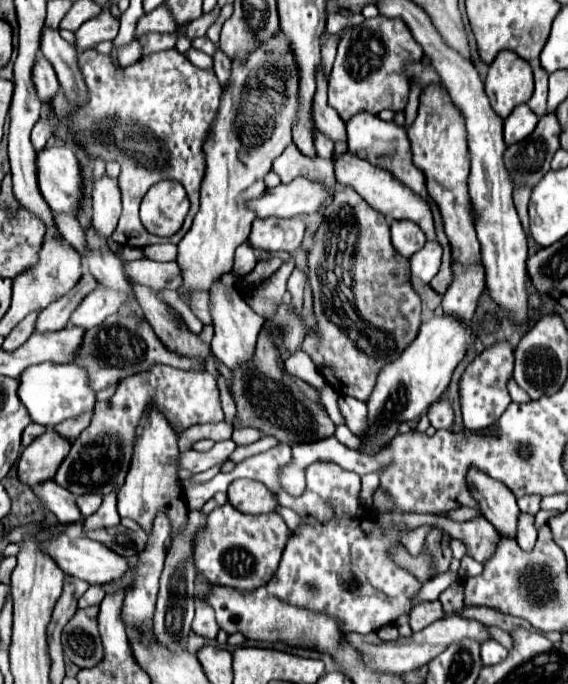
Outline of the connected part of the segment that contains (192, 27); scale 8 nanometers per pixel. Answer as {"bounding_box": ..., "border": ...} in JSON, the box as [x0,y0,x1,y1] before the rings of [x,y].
{"bounding_box":[185,7,219,39],"border":[[[215,7],[209,15],[203,15],[203,17],[199,17],[197,21],[191,21],[185,30],[185,35],[187,35],[188,39],[193,39],[193,37],[201,37],[201,35],[205,35],[207,33],[207,29],[211,27],[211,21],[215,23],[217,21],[217,17],[219,17],[219,7]]]}

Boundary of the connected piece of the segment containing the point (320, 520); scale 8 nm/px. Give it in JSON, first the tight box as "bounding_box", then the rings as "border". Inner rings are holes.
{"bounding_box":[185,443,421,635],"border":[[[279,443],[265,453],[241,461],[231,473],[217,473],[207,483],[189,485],[185,501],[189,509],[201,509],[217,491],[227,491],[237,477],[261,481],[279,505],[293,509],[301,517],[301,525],[289,533],[279,569],[267,583],[267,593],[295,607],[337,619],[343,633],[355,631],[365,635],[395,623],[399,615],[411,609],[411,599],[421,589],[419,579],[393,559],[393,547],[401,543],[399,533],[409,529],[405,525],[381,527],[369,509],[359,503],[361,477],[331,461],[317,461],[307,467],[307,489],[301,497],[283,493],[277,471],[287,461],[291,461],[291,447]]]}

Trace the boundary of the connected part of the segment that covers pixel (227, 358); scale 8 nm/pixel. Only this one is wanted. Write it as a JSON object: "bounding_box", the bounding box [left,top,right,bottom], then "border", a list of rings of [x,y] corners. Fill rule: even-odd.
{"bounding_box":[209,279,265,367],"border":[[[221,279],[215,281],[215,285],[211,285],[209,289],[209,309],[211,309],[211,319],[213,319],[213,341],[211,341],[211,349],[213,355],[225,363],[227,367],[239,367],[243,363],[247,363],[251,359],[251,353],[255,351],[255,341],[257,335],[265,323],[265,319],[261,315],[257,315],[245,301],[245,297],[241,293],[237,293],[237,289],[233,289],[231,285],[223,285]]]}

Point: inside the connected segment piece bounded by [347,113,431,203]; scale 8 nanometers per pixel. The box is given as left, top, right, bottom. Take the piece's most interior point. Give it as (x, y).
(384, 144)

